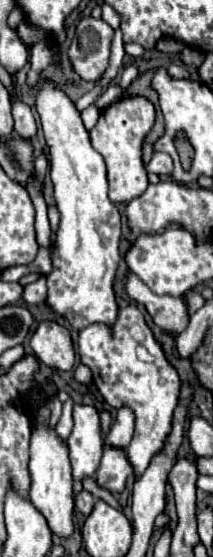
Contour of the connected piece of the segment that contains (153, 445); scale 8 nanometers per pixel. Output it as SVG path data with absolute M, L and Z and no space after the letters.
M128 305L118 311L114 327L92 323L78 333L80 361L90 367L98 391L114 409L130 407L134 411L134 437L126 449L126 457L140 479L152 457L166 447L166 435L172 431L172 415L178 405L180 379L176 369L164 357L160 343L154 339L140 309Z

